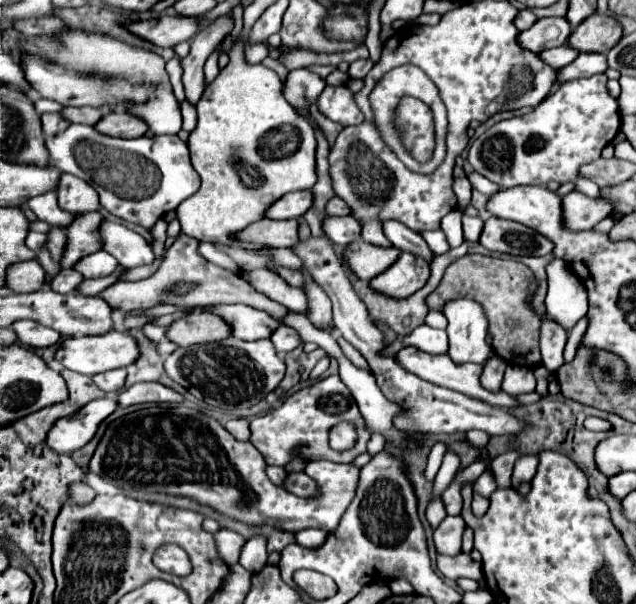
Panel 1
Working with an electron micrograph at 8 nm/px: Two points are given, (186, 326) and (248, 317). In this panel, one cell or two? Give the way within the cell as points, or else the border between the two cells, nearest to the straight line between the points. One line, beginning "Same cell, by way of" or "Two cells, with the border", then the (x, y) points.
Two cells, with the border (199, 310), (212, 313), (220, 317), (220, 320), (225, 321), (231, 330), (231, 336)

